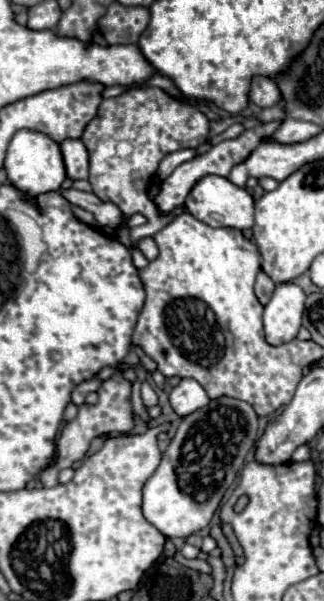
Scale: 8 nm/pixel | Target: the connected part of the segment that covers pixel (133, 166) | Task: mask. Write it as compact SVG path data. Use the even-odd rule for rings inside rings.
M145 87L145 89L131 89L123 91L119 97L103 99L97 115L87 123L81 141L85 143L89 151L89 183L93 185L93 193L101 201L115 203L125 217L131 217L135 213L145 215L147 230L129 230L131 238L131 253L133 253L133 263L137 269L147 267L145 255L137 249L137 243L144 237L152 237L163 229L171 221L171 217L176 217L184 211L184 207L177 207L167 217L159 217L155 213L155 205L147 195L149 181L153 179L159 161L181 149L189 147L199 147L205 143L209 137L209 119L193 105L185 105L173 97L169 97L165 91L159 87ZM121 141L127 141L131 145L129 155L119 155L117 145Z

